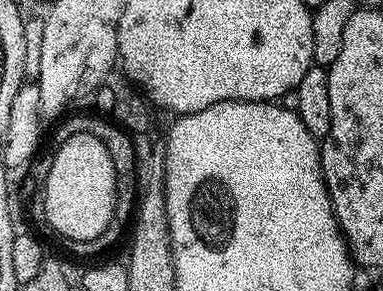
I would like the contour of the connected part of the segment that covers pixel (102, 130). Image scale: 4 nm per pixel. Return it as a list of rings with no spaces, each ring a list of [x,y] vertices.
[[[69,115],[67,118],[59,121],[59,124],[61,123],[61,133],[85,132],[94,138],[98,138],[98,142],[102,142],[102,146],[106,146],[106,154],[110,154],[110,162],[114,162],[116,205],[114,206],[114,214],[110,218],[110,226],[106,226],[106,230],[102,230],[102,234],[98,234],[98,238],[87,240],[81,244],[73,243],[71,245],[72,252],[76,256],[96,256],[99,252],[104,252],[107,248],[114,247],[119,242],[120,235],[123,232],[125,235],[126,229],[133,219],[134,209],[138,199],[136,194],[136,151],[134,150],[132,136],[111,119],[108,119],[108,121],[103,120],[100,116],[71,116]]]

